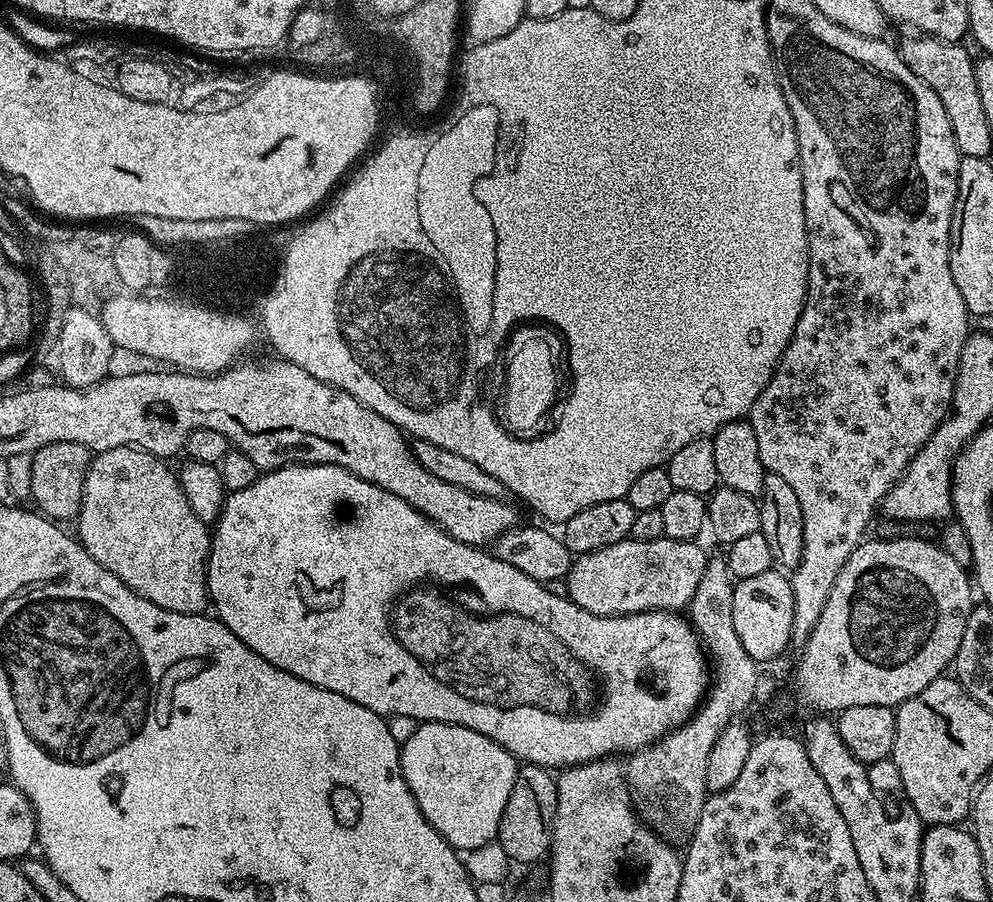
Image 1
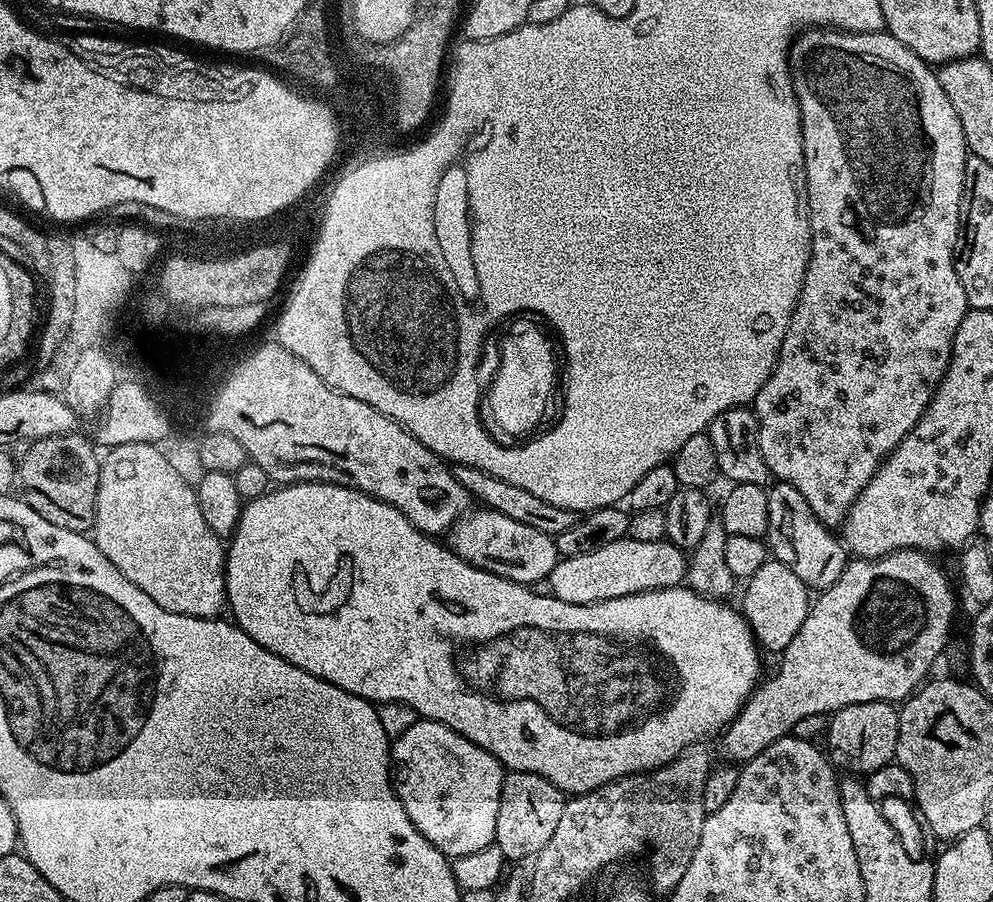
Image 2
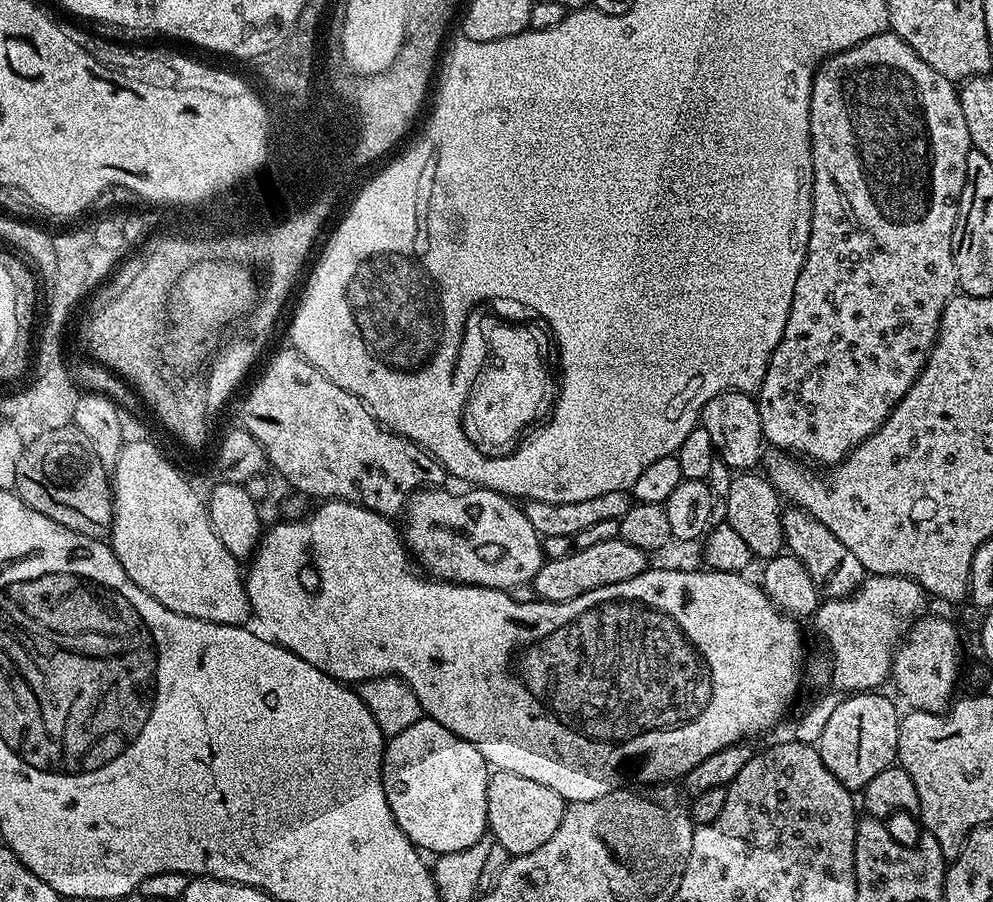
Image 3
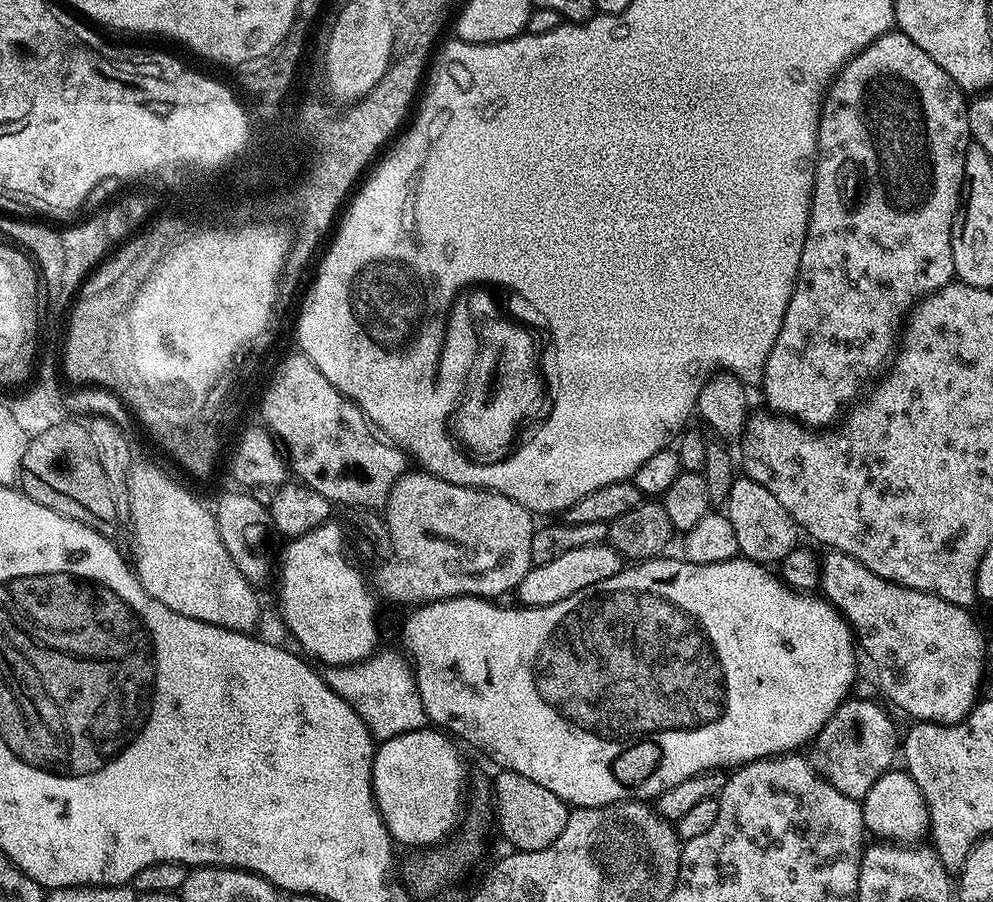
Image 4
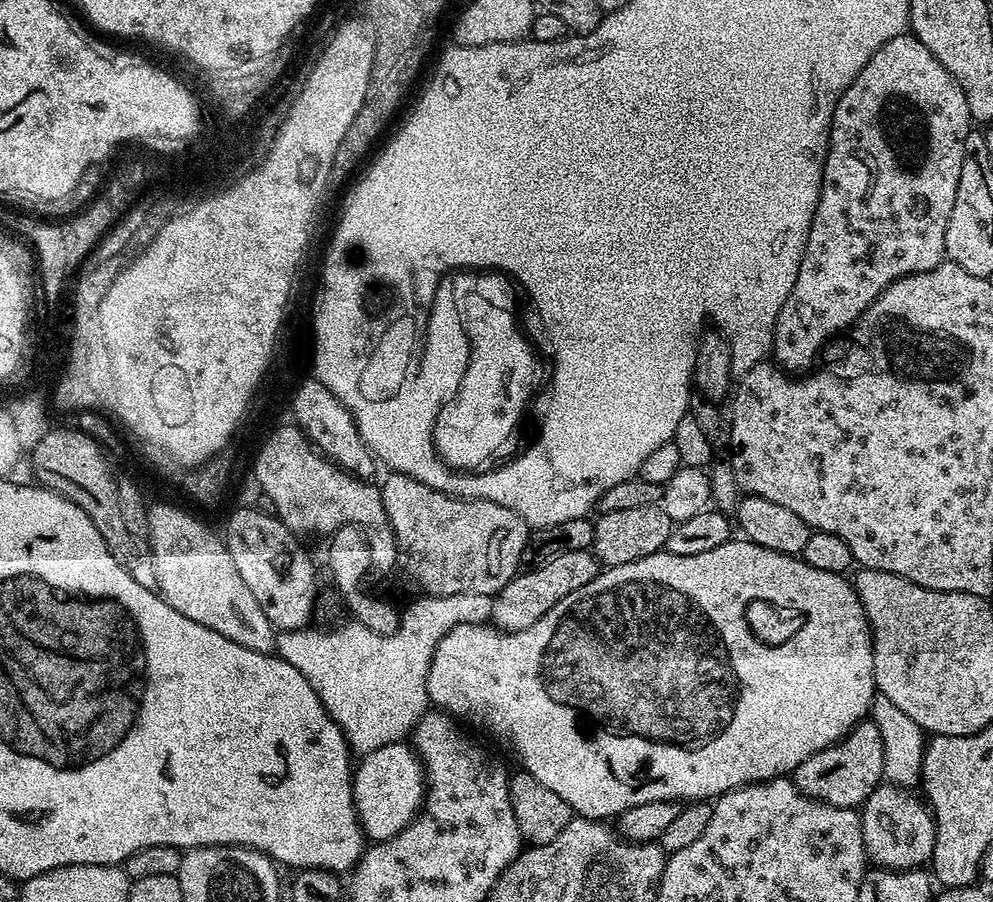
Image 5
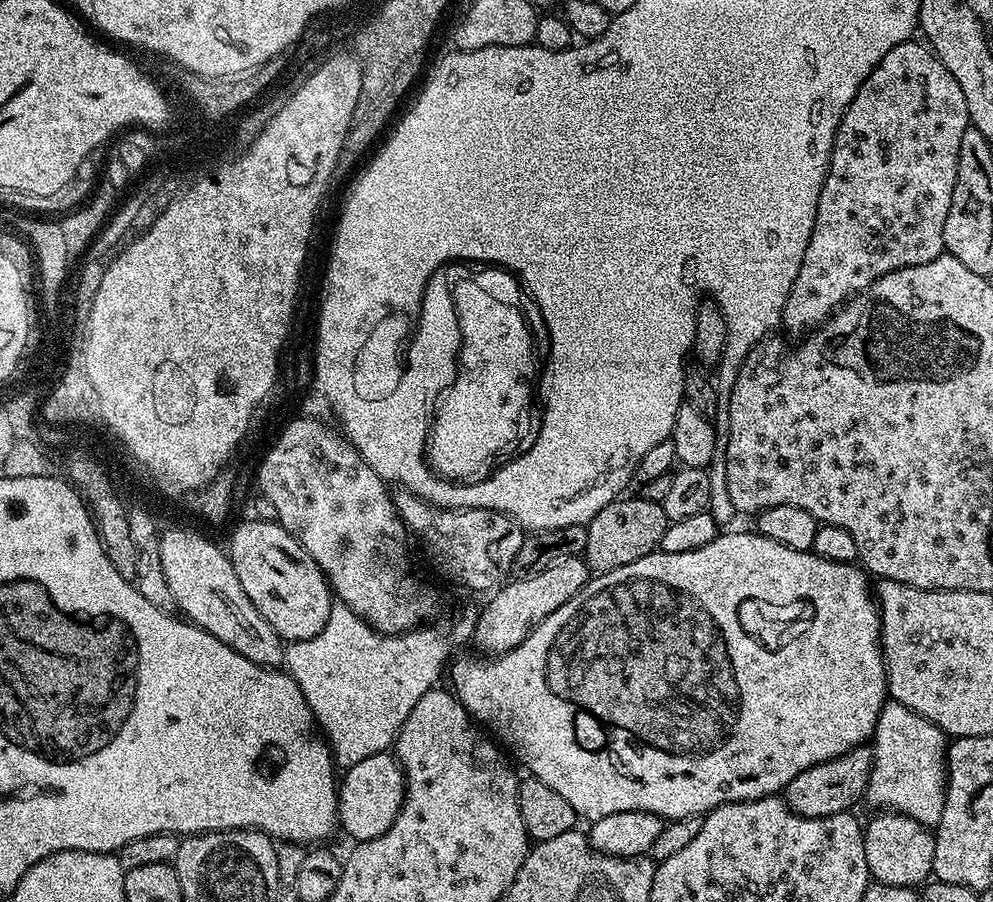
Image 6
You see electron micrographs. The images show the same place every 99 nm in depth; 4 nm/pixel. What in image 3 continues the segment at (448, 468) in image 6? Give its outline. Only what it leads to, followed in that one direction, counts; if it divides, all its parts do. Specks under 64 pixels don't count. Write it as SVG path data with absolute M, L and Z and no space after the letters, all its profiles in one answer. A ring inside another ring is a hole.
M488 324L486 331L488 334L488 362L484 365L482 371L478 374L478 378L472 383L472 387L464 401L464 419L462 421L464 425L464 433L466 438L470 438L470 442L474 442L476 448L481 448L485 454L489 456L503 456L511 453L513 449L517 447L518 441L525 435L524 428L528 428L535 422L539 416L547 417L550 409L554 404L554 397L558 392L558 384L554 379L554 372L548 369L548 344L550 348L550 336L543 327L531 328L528 324Z

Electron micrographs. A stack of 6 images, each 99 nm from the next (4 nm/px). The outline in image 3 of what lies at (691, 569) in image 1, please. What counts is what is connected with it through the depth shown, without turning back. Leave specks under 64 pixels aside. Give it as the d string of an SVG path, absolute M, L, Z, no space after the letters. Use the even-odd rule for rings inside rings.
M622 539L598 542L598 546L577 548L562 558L545 559L538 574L530 581L536 587L535 595L541 600L549 600L557 604L570 598L578 598L590 590L598 590L598 586L614 586L614 582L626 582L626 578L634 578L650 567L649 553L638 550L638 546L630 546Z

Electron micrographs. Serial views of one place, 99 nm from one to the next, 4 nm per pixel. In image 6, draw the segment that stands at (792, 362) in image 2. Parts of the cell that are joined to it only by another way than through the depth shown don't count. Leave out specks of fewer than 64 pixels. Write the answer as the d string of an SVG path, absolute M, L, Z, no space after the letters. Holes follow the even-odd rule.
M912 38L904 40L898 46L891 48L886 58L882 58L882 62L878 62L876 69L866 78L866 82L862 82L858 94L854 94L838 126L832 147L832 157L828 163L828 173L824 179L822 194L818 198L814 230L810 234L806 254L802 254L802 266L798 266L798 278L794 278L794 286L790 286L790 294L786 298L782 328L783 331L789 332L787 333L789 337L800 338L819 328L840 305L862 290L866 290L866 286L870 286L878 278L906 266L922 266L922 262L930 262L934 258L945 255L944 227L946 226L946 214L950 214L950 202L954 198L954 182L958 178L958 146L962 146L962 134L966 134L970 125L962 86L954 82L954 74L950 74L950 70L942 66L942 62L927 43L915 44L915 42L916 40Z

